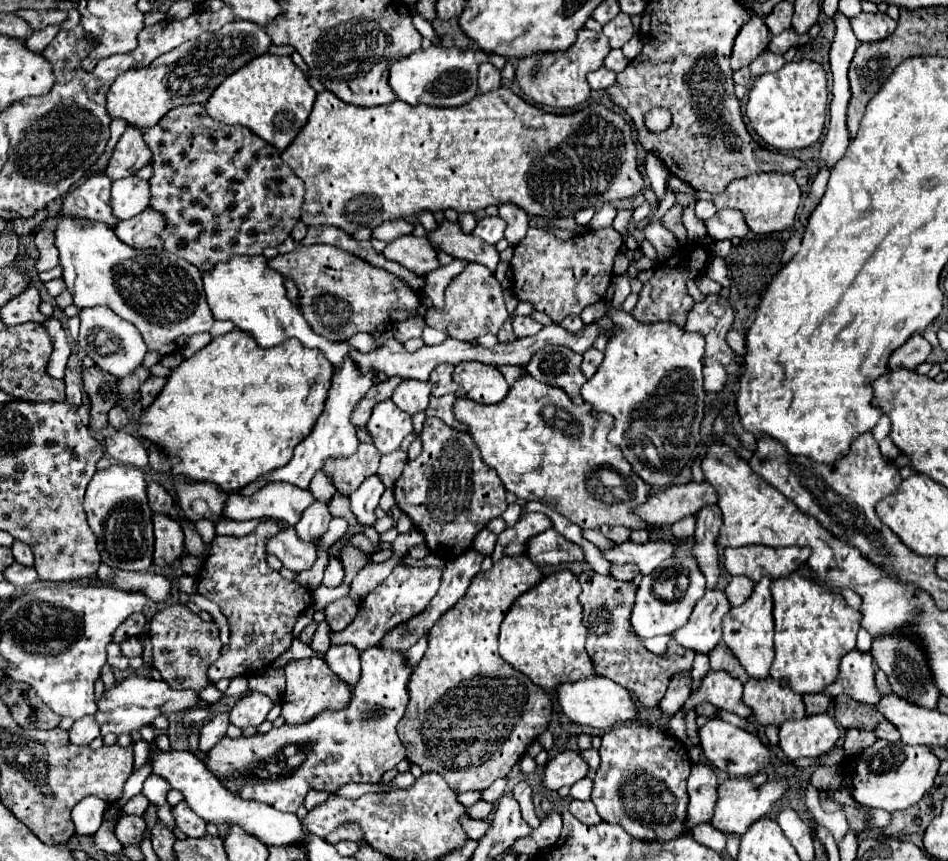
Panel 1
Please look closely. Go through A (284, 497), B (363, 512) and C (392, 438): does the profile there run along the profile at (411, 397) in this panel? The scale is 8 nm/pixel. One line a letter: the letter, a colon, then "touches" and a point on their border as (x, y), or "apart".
A: apart
B: apart
C: touches (399, 408)

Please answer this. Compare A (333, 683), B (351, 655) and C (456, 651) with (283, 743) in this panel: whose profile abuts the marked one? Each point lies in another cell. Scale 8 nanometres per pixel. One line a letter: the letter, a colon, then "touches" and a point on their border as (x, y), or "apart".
A: touches (322, 711)
B: touches (360, 670)
C: touches (403, 716)

